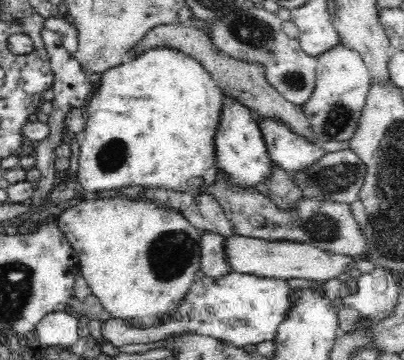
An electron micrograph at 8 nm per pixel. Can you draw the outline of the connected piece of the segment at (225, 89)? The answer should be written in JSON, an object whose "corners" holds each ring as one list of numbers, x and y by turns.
{"corners":[[158,25,150,29,142,37,142,41,138,41,132,49,130,49,131,57,138,57,150,49,158,49,158,47,167,47,168,49,177,49,186,55,200,62,210,73,210,76,216,81,218,88,222,91,223,96,237,99,242,105,251,109,257,116,262,118,278,118,282,122,286,122,298,136,308,138,310,141,318,142,319,137,313,133,309,119,303,112,303,107,294,105,291,101,284,97,266,80,264,65,256,63,248,63,230,57,220,48,214,45,214,42,200,29,196,27,184,27,184,25]]}

